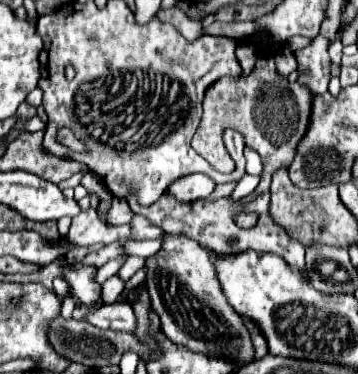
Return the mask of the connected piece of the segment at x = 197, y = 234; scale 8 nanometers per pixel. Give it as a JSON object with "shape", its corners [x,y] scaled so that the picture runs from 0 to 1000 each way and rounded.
{"shape":[[[366,519],[355,529],[366,561],[377,572],[411,578],[427,599],[450,604],[461,620],[489,626],[489,631],[522,631],[545,647],[556,647],[573,668],[595,674],[595,679],[634,679],[634,684],[656,684],[668,674],[690,674],[690,668],[712,668],[712,674],[768,674],[774,684],[791,684],[791,695],[802,695],[802,706],[813,706],[830,727],[846,727],[846,738],[858,738],[852,727],[852,663],[813,642],[796,615],[785,604],[774,604],[757,578],[751,578],[751,519],[729,519],[718,535],[707,535],[701,545],[690,545],[690,567],[712,567],[718,572],[718,599],[701,610],[673,610],[656,599],[656,572],[679,567],[673,551],[662,551],[662,540],[617,529],[617,535],[556,535],[556,540],[494,540],[478,524],[450,524],[427,551],[388,551],[377,524]]]}

